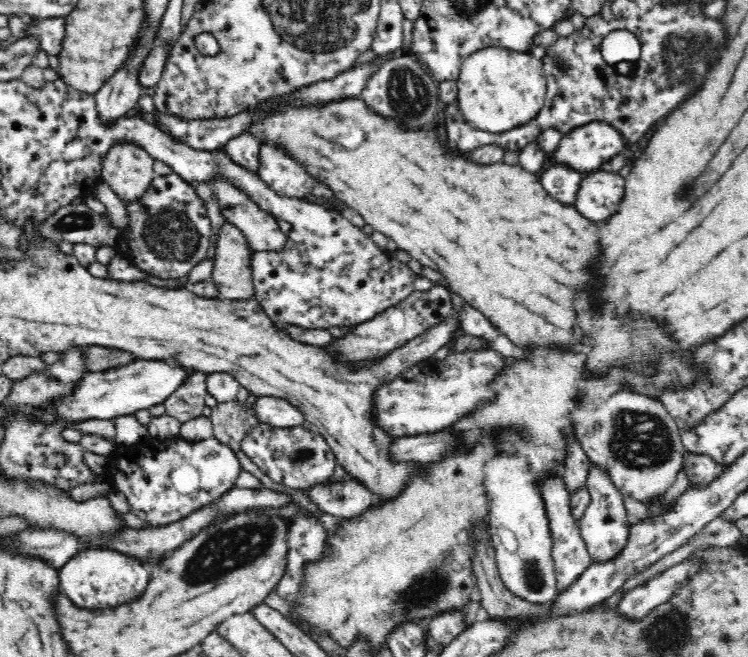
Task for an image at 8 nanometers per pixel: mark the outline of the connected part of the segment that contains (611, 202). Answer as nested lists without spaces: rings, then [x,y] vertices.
[[[594,172],[584,178],[584,190],[580,190],[576,206],[586,218],[606,222],[620,210],[624,196],[626,196],[626,180],[622,176]]]

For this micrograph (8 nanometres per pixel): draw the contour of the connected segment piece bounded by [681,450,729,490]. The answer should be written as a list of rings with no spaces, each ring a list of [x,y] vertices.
[[[684,451],[684,464],[681,467],[682,472],[688,476],[690,486],[704,490],[708,488],[712,482],[715,482],[726,472],[728,465],[716,462],[708,454],[693,453],[692,451]]]

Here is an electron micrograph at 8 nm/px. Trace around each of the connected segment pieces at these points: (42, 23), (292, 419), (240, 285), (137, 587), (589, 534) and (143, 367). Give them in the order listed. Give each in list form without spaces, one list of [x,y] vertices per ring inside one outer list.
[[[66,17],[37,19],[34,26],[27,26],[26,34],[38,35],[42,49],[58,56],[64,50],[66,26]]]
[[[258,397],[254,407],[256,407],[262,423],[268,423],[278,428],[297,427],[304,424],[304,420],[306,420],[306,415],[302,413],[300,407],[284,398]]]
[[[225,222],[212,252],[212,280],[218,287],[220,298],[245,299],[254,294],[252,254],[242,230],[232,222]]]
[[[82,549],[60,568],[59,590],[64,590],[72,602],[84,608],[106,608],[128,604],[144,594],[150,582],[150,571],[134,556],[114,549]]]
[[[591,462],[590,467],[588,467],[585,484],[590,491],[590,504],[579,520],[580,531],[582,531],[582,537],[586,541],[592,562],[608,562],[623,550],[629,538],[628,515],[624,509],[624,494],[616,487],[608,469],[594,462]]]
[[[136,359],[124,366],[100,372],[86,371],[75,385],[63,395],[50,399],[33,410],[33,418],[39,424],[63,424],[63,429],[76,426],[88,420],[110,420],[118,416],[132,416],[140,410],[148,410],[164,400],[176,390],[188,370],[178,364],[156,359]]]

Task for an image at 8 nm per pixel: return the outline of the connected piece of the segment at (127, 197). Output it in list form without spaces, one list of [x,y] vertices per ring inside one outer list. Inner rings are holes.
[[[116,141],[105,154],[101,181],[106,182],[124,203],[138,200],[154,177],[154,157],[134,141]]]

